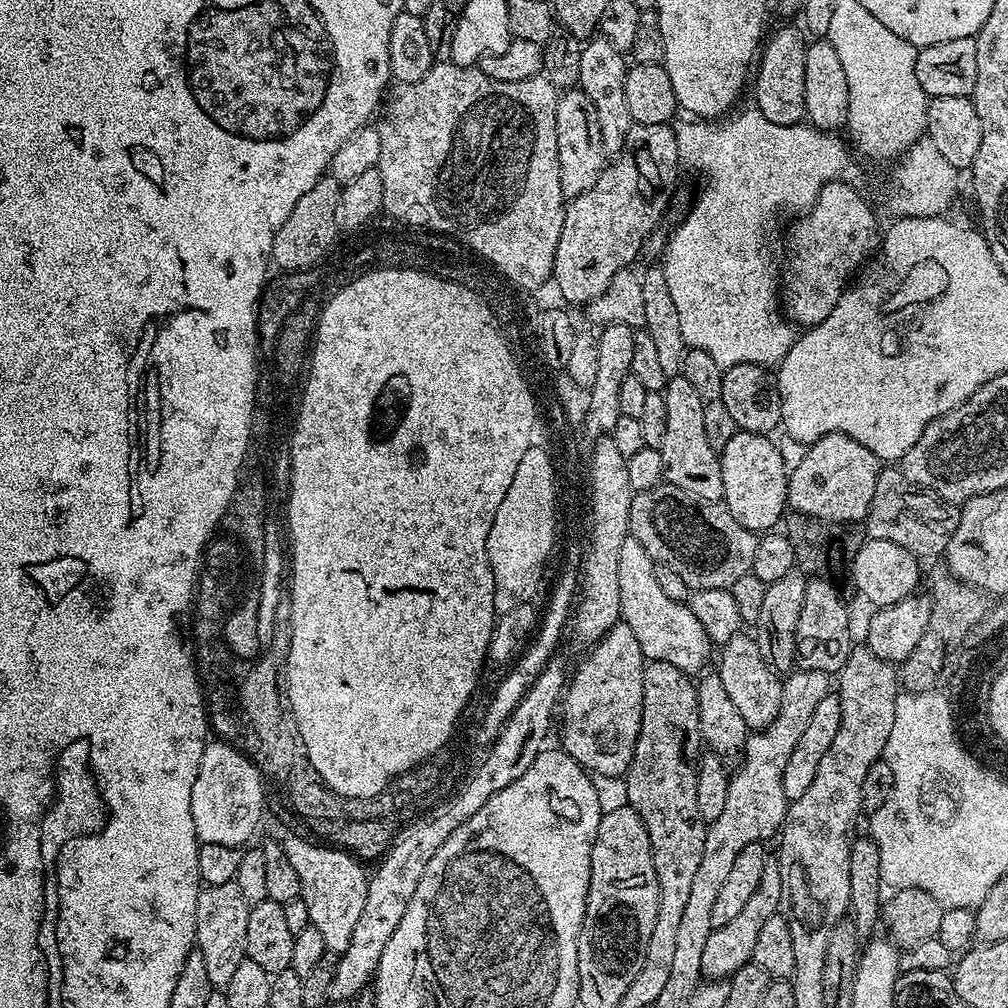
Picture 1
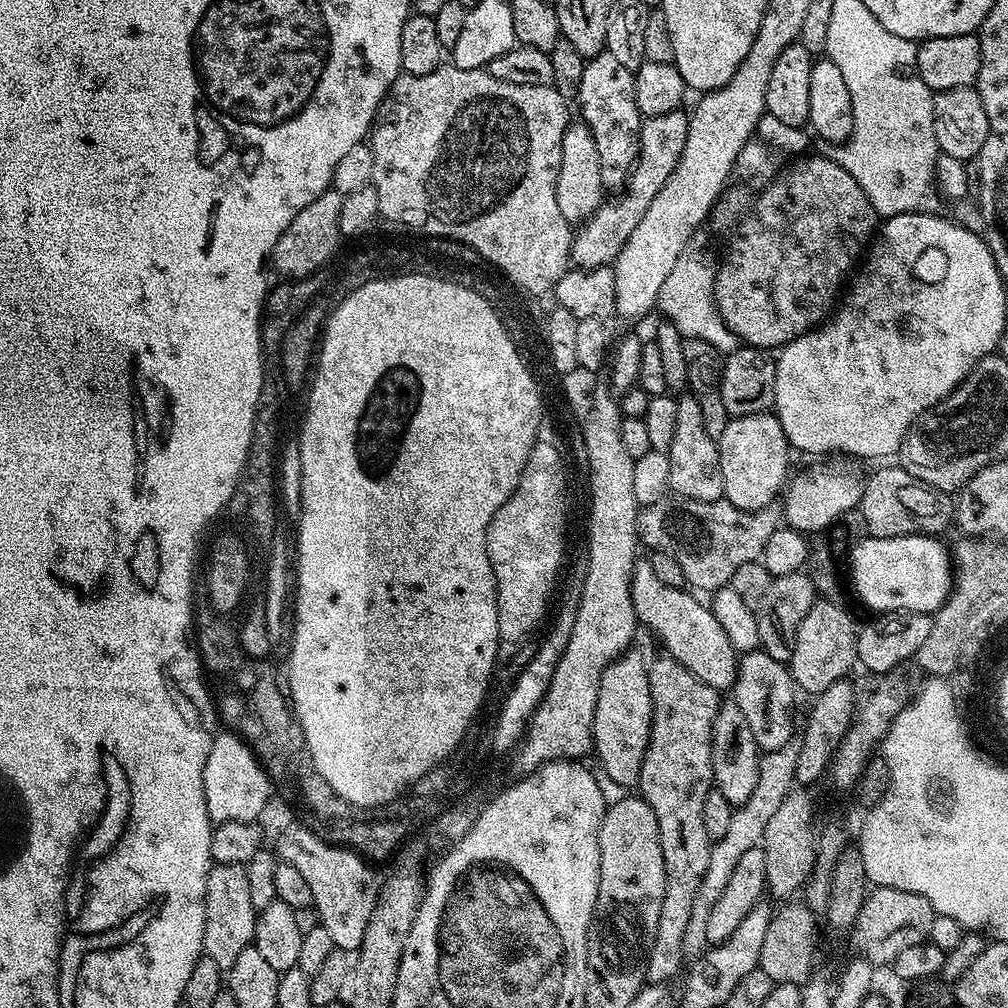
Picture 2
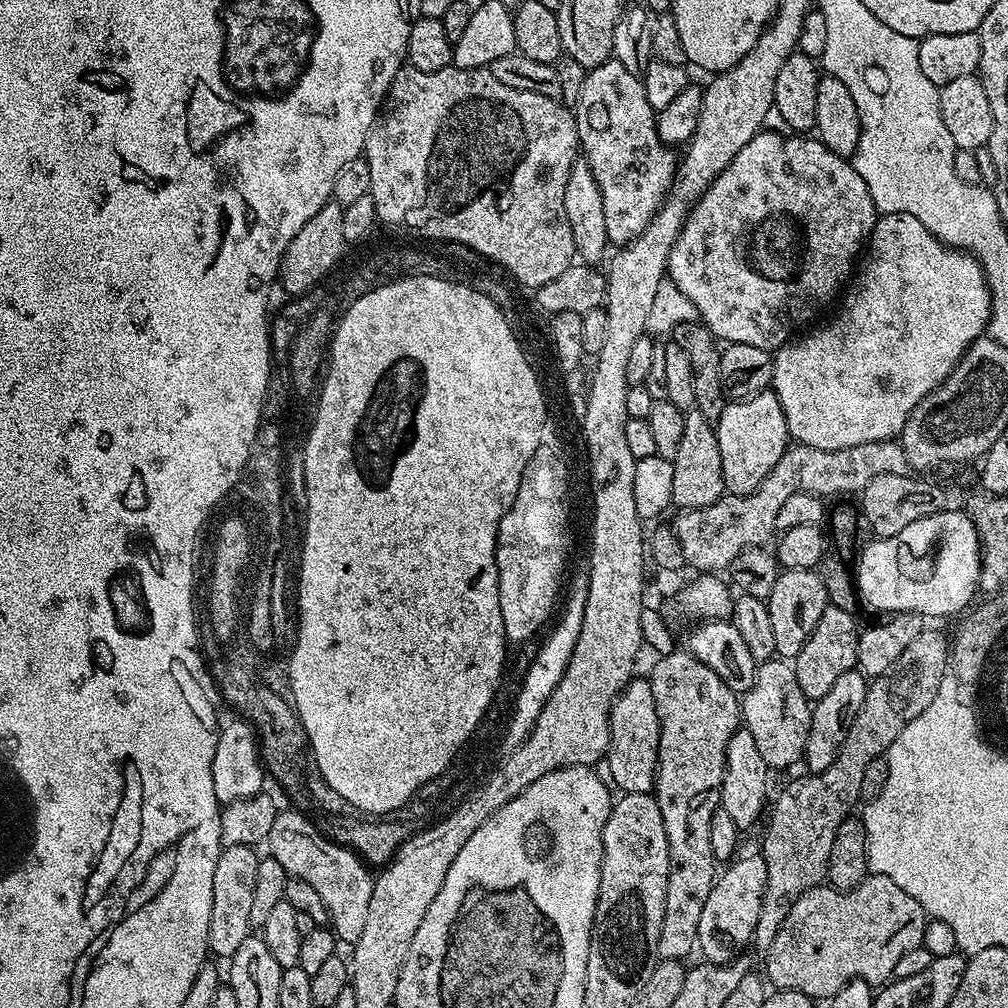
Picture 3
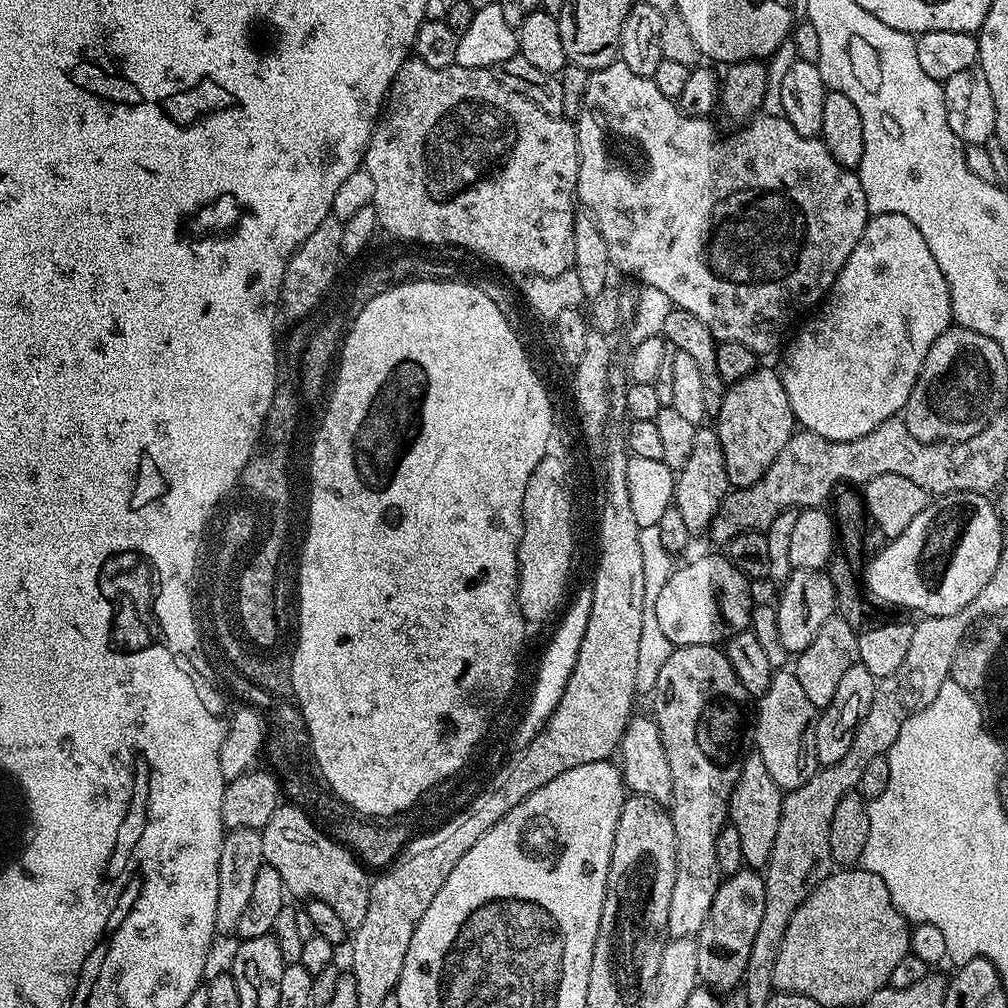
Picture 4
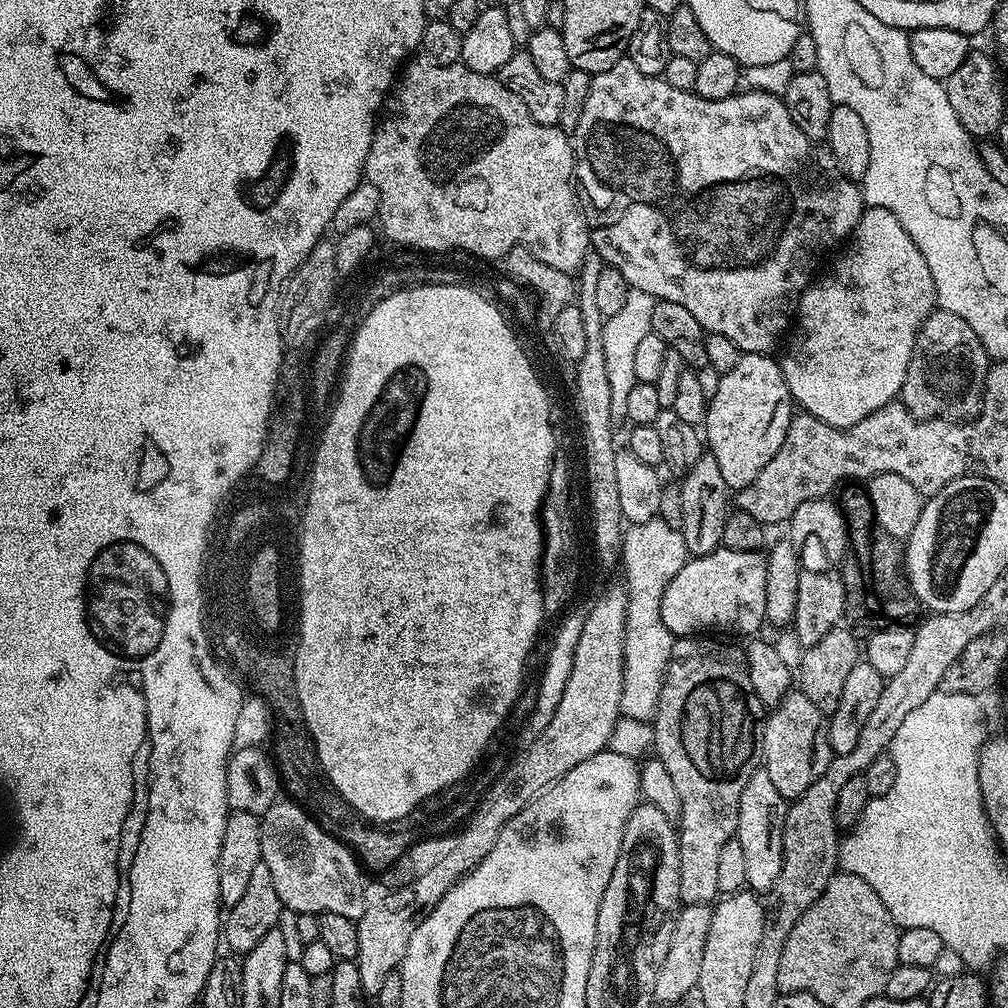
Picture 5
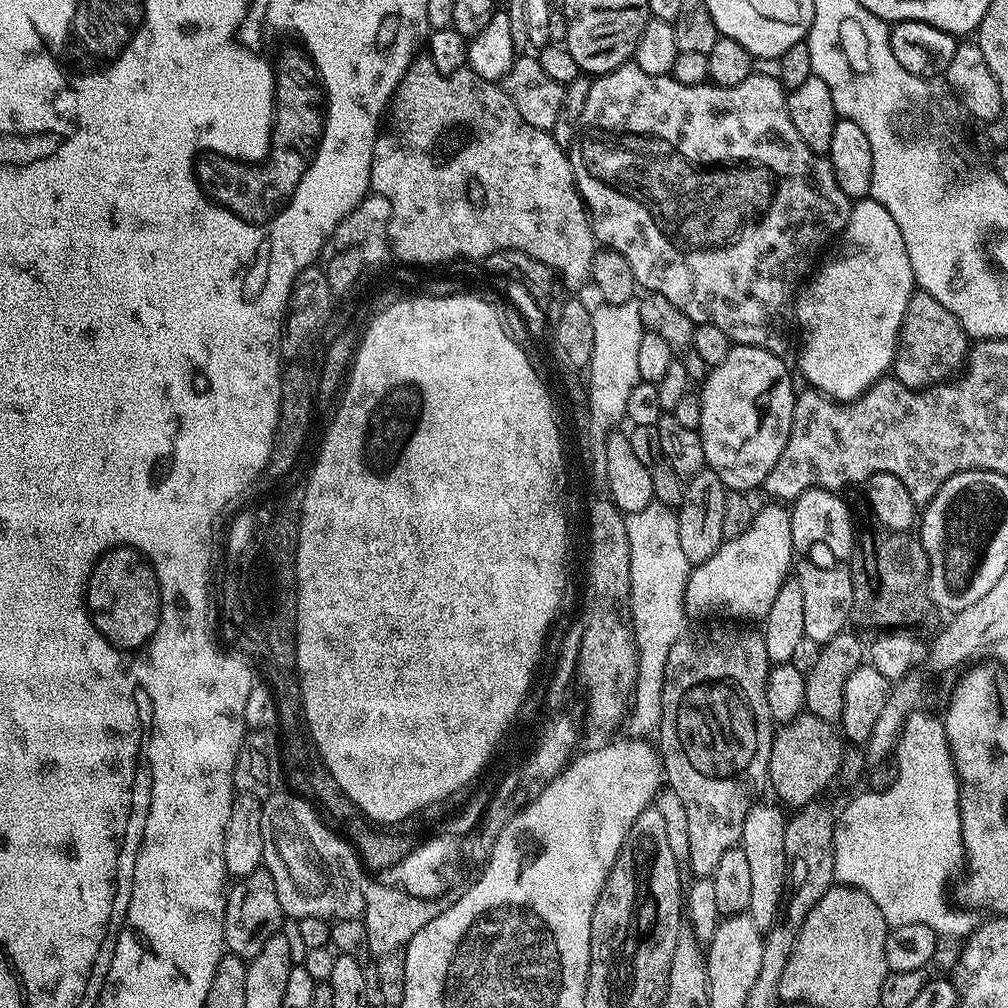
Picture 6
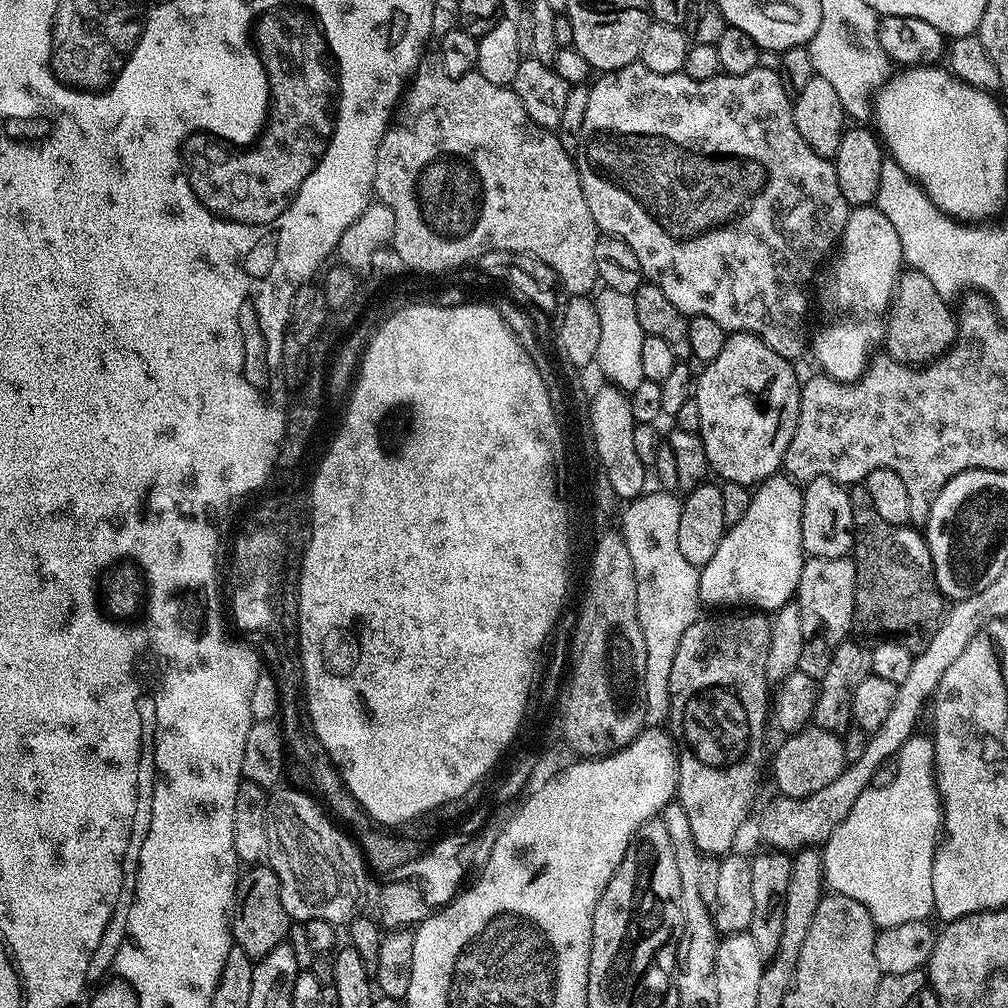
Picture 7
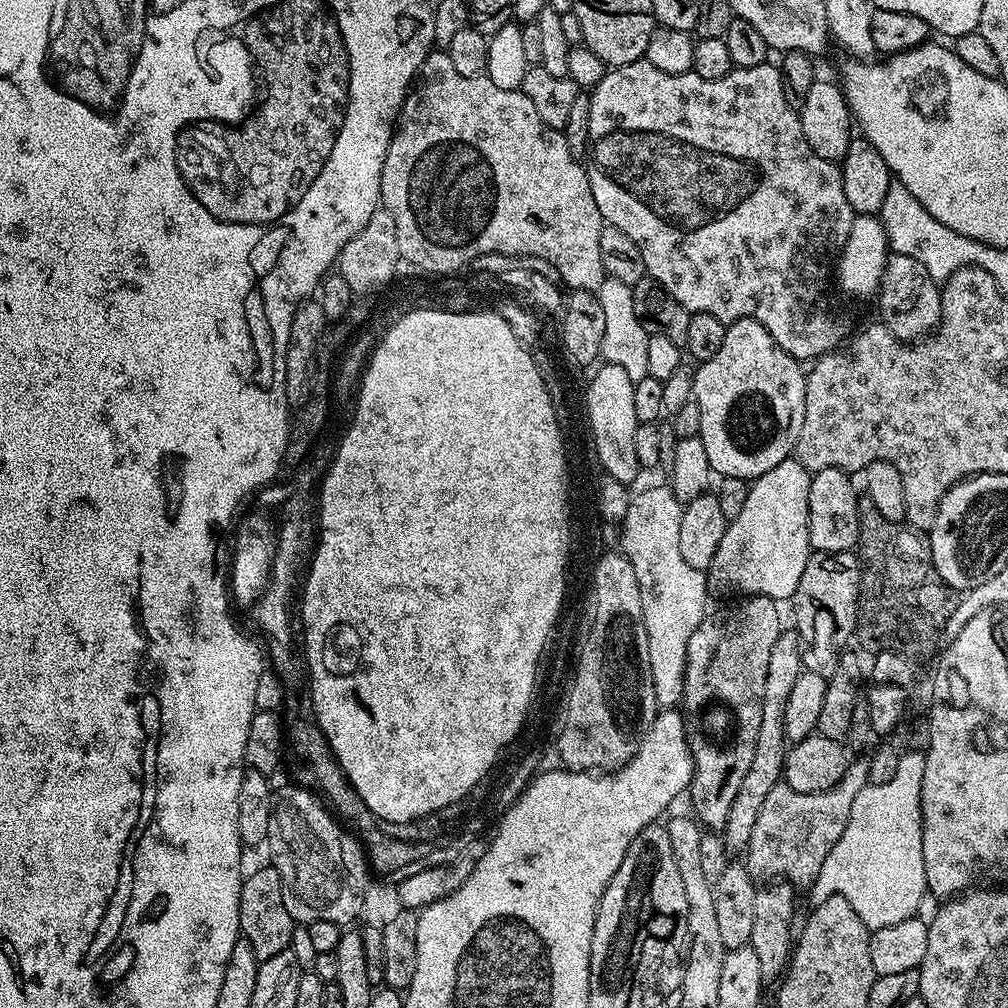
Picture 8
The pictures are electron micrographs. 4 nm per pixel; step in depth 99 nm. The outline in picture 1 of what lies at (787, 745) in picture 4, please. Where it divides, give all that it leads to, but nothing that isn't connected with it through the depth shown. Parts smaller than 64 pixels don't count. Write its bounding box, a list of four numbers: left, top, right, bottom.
[718,634,784,729]

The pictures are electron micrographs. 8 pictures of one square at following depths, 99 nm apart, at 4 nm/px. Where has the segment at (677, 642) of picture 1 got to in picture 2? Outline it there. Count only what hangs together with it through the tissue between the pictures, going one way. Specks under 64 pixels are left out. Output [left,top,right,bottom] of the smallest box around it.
[632,559,738,690]

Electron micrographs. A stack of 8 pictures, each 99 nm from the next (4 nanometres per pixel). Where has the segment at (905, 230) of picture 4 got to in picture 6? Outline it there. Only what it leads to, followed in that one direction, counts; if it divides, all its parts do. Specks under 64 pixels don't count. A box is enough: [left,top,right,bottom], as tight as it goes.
[794,198,918,402]

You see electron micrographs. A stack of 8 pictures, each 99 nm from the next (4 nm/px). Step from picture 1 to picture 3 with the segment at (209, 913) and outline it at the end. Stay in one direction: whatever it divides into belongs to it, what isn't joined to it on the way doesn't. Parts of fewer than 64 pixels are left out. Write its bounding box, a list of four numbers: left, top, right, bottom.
[208,846,261,958]

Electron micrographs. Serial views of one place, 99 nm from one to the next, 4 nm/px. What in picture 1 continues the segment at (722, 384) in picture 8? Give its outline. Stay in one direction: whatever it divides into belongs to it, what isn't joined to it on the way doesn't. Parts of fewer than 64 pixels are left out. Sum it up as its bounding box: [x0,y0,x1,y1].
[718,430,789,534]

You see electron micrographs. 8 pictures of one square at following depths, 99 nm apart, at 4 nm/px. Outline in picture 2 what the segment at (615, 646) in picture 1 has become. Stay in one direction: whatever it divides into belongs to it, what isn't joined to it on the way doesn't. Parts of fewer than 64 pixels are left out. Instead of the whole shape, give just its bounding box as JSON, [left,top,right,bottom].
[592,650,652,790]

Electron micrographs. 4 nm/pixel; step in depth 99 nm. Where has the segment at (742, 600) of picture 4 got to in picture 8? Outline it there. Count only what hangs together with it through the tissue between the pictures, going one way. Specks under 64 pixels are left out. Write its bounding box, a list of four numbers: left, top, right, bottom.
[706,458,813,602]

